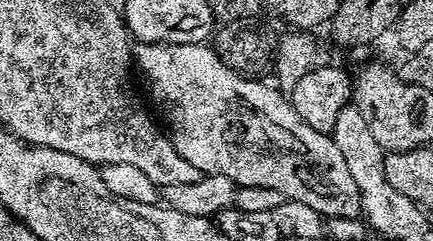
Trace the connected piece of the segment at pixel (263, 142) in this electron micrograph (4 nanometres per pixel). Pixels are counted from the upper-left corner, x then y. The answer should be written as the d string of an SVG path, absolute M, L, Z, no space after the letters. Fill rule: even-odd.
M138 44L136 48L136 68L142 71L142 76L146 79L146 84L150 87L150 96L162 107L162 112L166 115L166 120L170 123L168 135L173 140L180 158L188 158L192 166L199 168L203 174L208 176L223 176L228 178L238 188L244 186L262 186L268 190L280 190L280 194L286 200L295 200L312 207L323 218L354 218L361 213L362 203L360 194L356 190L356 182L352 182L352 174L348 171L344 157L340 155L340 150L336 150L336 142L329 135L318 133L316 130L306 125L301 120L299 114L290 105L289 99L277 87L269 88L262 80L246 80L240 74L228 70L224 62L214 53L213 47L206 44Z

